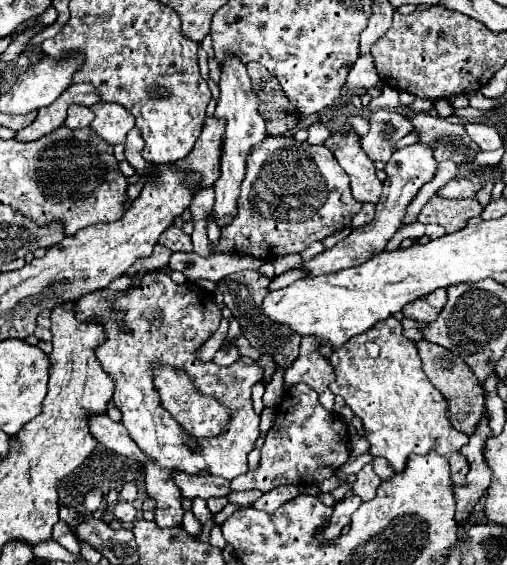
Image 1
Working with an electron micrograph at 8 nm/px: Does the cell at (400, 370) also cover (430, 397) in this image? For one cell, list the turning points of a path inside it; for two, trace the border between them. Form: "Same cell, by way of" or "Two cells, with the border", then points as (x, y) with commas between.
Same cell, by way of (399, 372)

